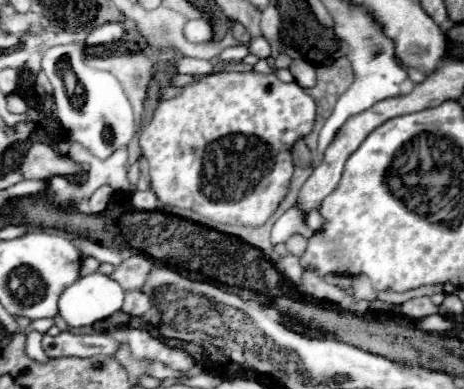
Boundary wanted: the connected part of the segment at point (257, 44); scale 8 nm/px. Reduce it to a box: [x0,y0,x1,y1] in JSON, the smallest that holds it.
[249,37,271,57]

